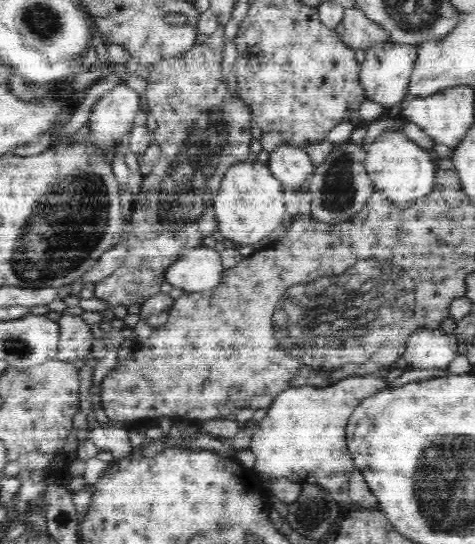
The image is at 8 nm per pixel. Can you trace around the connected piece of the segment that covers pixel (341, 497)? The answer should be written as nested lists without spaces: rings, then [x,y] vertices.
[[[374,373],[355,374],[347,377],[331,387],[317,389],[303,385],[297,389],[287,389],[277,395],[277,399],[268,406],[266,416],[252,429],[251,447],[249,450],[255,455],[254,471],[263,479],[275,480],[287,478],[297,484],[311,484],[329,491],[333,501],[341,505],[349,502],[349,481],[354,473],[354,459],[346,442],[346,427],[355,407],[363,401],[386,388],[383,377]]]

